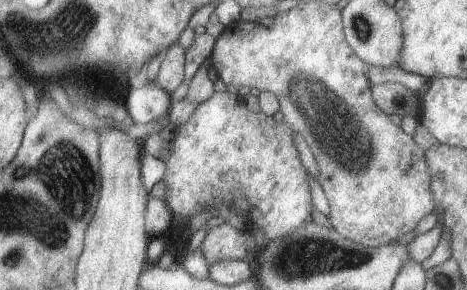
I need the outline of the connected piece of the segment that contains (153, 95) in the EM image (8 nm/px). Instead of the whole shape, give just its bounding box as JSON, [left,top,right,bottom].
[125,80,172,124]

